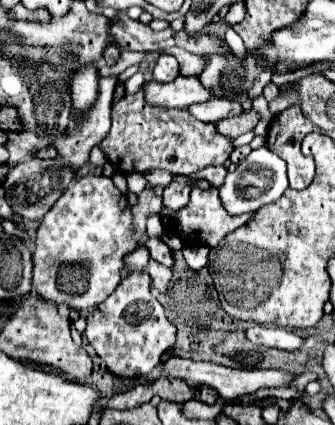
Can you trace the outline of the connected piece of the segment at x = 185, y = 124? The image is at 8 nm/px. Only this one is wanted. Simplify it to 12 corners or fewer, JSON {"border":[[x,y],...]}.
{"border":[[145,92],[113,104],[101,146],[123,174],[225,164],[231,140]]}

